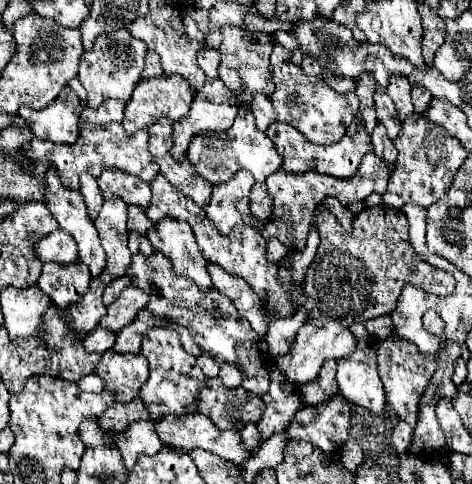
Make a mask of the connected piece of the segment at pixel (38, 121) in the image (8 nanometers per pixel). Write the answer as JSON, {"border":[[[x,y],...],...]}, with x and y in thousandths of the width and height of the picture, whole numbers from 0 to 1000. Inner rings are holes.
{"border":[[[146,180],[121,196],[121,205],[95,225],[61,225],[44,221],[40,238],[66,254],[66,271],[83,287],[100,287],[112,295],[155,300],[167,283],[167,242],[172,242],[172,209],[163,192]]]}

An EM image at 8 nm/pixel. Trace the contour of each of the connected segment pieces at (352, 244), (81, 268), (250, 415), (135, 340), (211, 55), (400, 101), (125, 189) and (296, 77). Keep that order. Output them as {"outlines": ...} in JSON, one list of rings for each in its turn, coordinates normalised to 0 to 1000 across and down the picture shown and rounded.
{"outlines":[[[[676,424],[663,461],[680,502],[650,560],[646,605],[667,618],[684,655],[744,671],[824,651],[837,643],[841,614],[862,581],[900,605],[934,614],[956,610],[964,597],[964,572],[951,560],[922,556],[879,523],[867,502],[867,461],[850,432],[816,424],[773,428],[752,444],[744,477],[731,477],[706,440]]],[[[172,539],[138,552],[129,552],[129,543],[95,543],[78,593],[108,614],[121,638],[138,643],[146,626],[163,626],[163,618],[172,618],[172,610],[189,597],[189,581],[193,564]]],[[[464,779],[439,783],[417,816],[417,837],[400,841],[392,857],[430,853],[468,888],[511,890],[519,874],[544,874],[561,849],[561,833],[523,804],[485,804]]],[[[299,638],[290,647],[290,659],[282,659],[282,667],[273,676],[265,676],[265,684],[252,684],[239,725],[294,729],[299,725],[299,692],[324,671],[333,671],[333,659],[311,638]]],[[[426,101],[417,114],[422,138],[434,147],[439,159],[460,159],[460,138],[464,138],[468,114],[460,114],[460,101]]],[[[833,155],[833,163],[824,163],[820,192],[824,192],[824,200],[837,209],[850,246],[858,246],[862,238],[875,238],[871,171],[867,171],[867,163],[858,163],[858,155]]],[[[222,349],[222,357],[206,374],[210,374],[210,390],[222,411],[252,407],[269,424],[294,424],[303,432],[316,428],[320,390],[299,370],[273,357],[261,357],[252,349]]],[[[583,89],[574,110],[574,155],[583,171],[583,192],[574,196],[574,213],[583,221],[583,233],[595,254],[621,258],[629,271],[638,271],[659,295],[672,300],[701,300],[714,295],[739,254],[756,242],[761,205],[752,192],[714,192],[706,188],[684,163],[672,163],[663,155],[650,155],[638,138],[621,134],[617,110]]]]}

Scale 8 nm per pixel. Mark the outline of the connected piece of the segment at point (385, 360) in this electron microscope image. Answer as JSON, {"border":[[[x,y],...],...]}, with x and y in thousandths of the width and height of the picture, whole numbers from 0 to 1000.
{"border":[[[833,688],[828,696],[820,696],[803,713],[799,746],[803,746],[803,775],[807,775],[807,787],[816,795],[820,833],[841,849],[850,870],[879,882],[888,824],[892,824],[896,808],[905,804],[905,791],[909,791],[909,783],[917,779],[917,767],[922,767],[922,733],[888,729],[879,709],[871,709],[871,705]]]}

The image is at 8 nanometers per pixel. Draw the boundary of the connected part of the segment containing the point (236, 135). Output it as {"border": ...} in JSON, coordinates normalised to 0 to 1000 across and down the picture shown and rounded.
{"border":[[[506,225],[498,254],[481,267],[481,271],[443,271],[443,275],[426,275],[413,279],[400,295],[396,308],[396,329],[409,341],[409,349],[434,366],[439,374],[485,374],[506,349],[523,349],[536,357],[540,366],[540,382],[532,390],[532,436],[540,448],[561,452],[574,444],[578,432],[578,407],[570,403],[566,386],[561,386],[561,370],[583,357],[587,349],[595,349],[600,329],[587,316],[578,291],[553,275],[540,262],[540,246],[532,225]]]}

